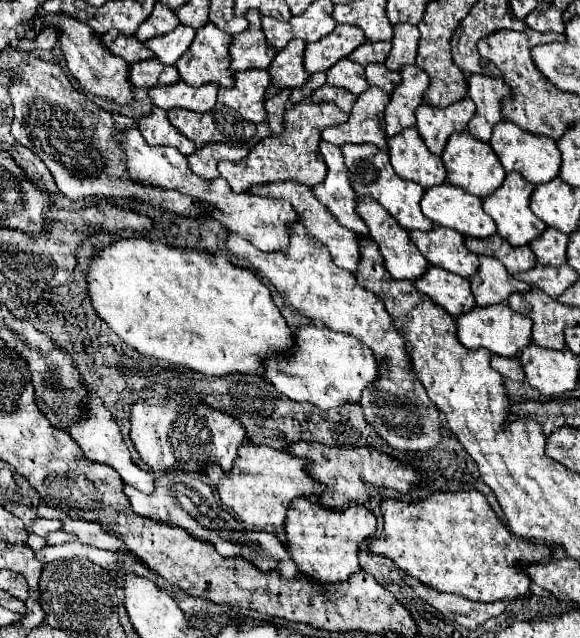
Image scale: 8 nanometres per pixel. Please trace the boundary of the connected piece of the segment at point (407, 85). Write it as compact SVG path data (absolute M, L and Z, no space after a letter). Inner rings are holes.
M405 65L401 71L401 83L391 93L391 101L385 107L385 133L397 135L407 127L415 127L415 109L423 101L423 93L429 87L429 75L417 65Z

